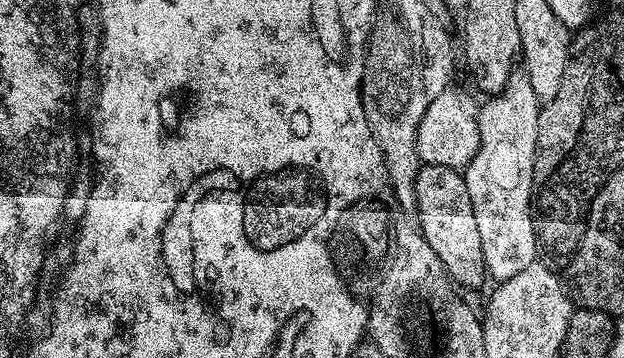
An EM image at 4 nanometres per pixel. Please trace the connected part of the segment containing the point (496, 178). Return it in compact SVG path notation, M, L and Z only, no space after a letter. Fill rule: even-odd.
M515 70L503 91L484 99L479 109L479 153L467 163L463 177L481 233L487 275L495 282L521 274L525 266L537 260L531 187L540 107L526 72Z

